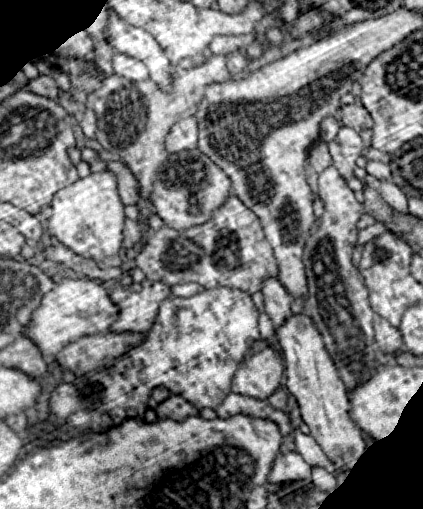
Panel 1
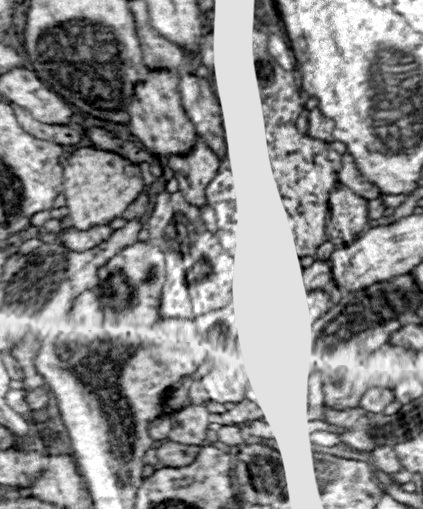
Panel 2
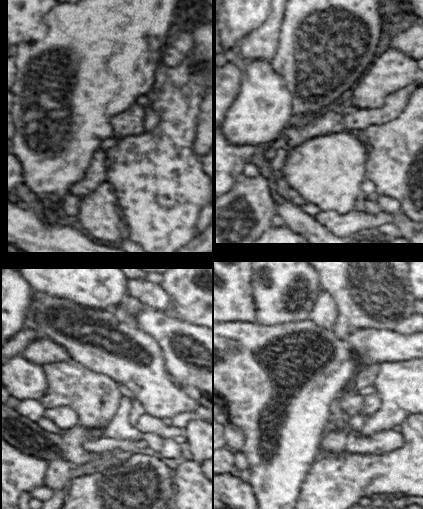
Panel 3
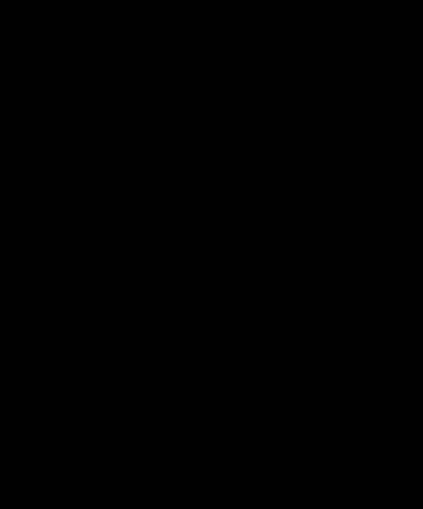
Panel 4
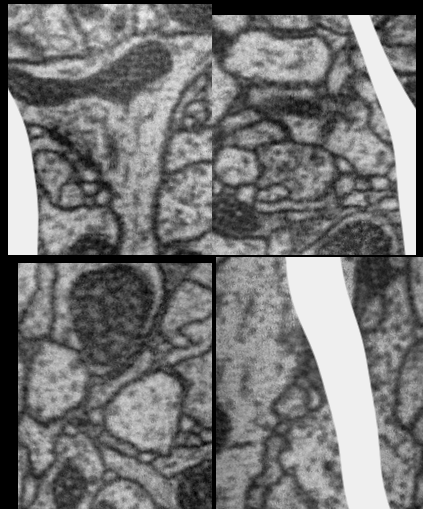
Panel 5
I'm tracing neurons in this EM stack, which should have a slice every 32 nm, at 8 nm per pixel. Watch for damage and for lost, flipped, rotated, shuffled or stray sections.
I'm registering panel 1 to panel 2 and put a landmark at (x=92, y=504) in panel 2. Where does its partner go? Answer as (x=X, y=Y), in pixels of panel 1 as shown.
(x=345, y=29)

